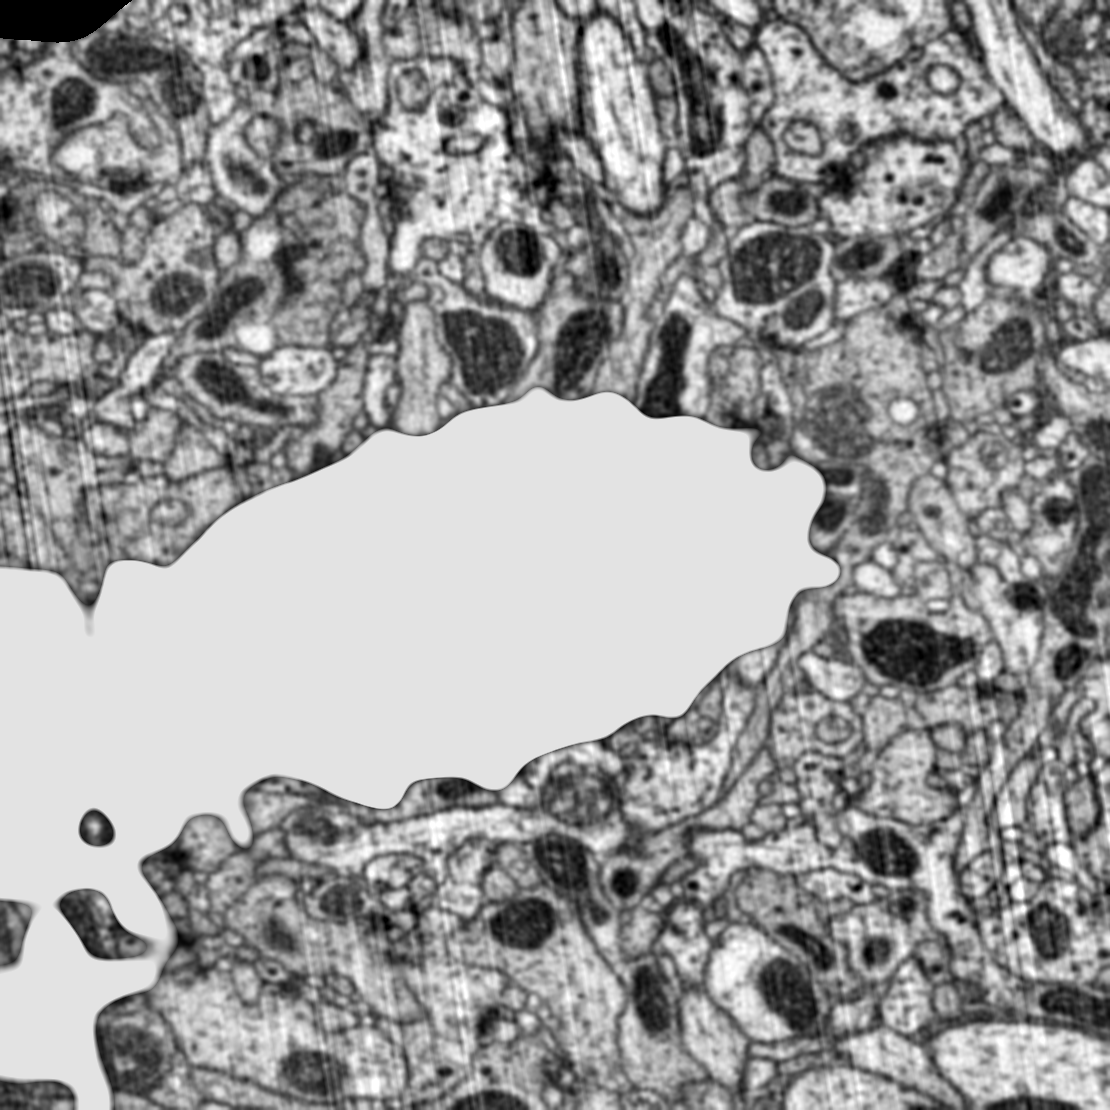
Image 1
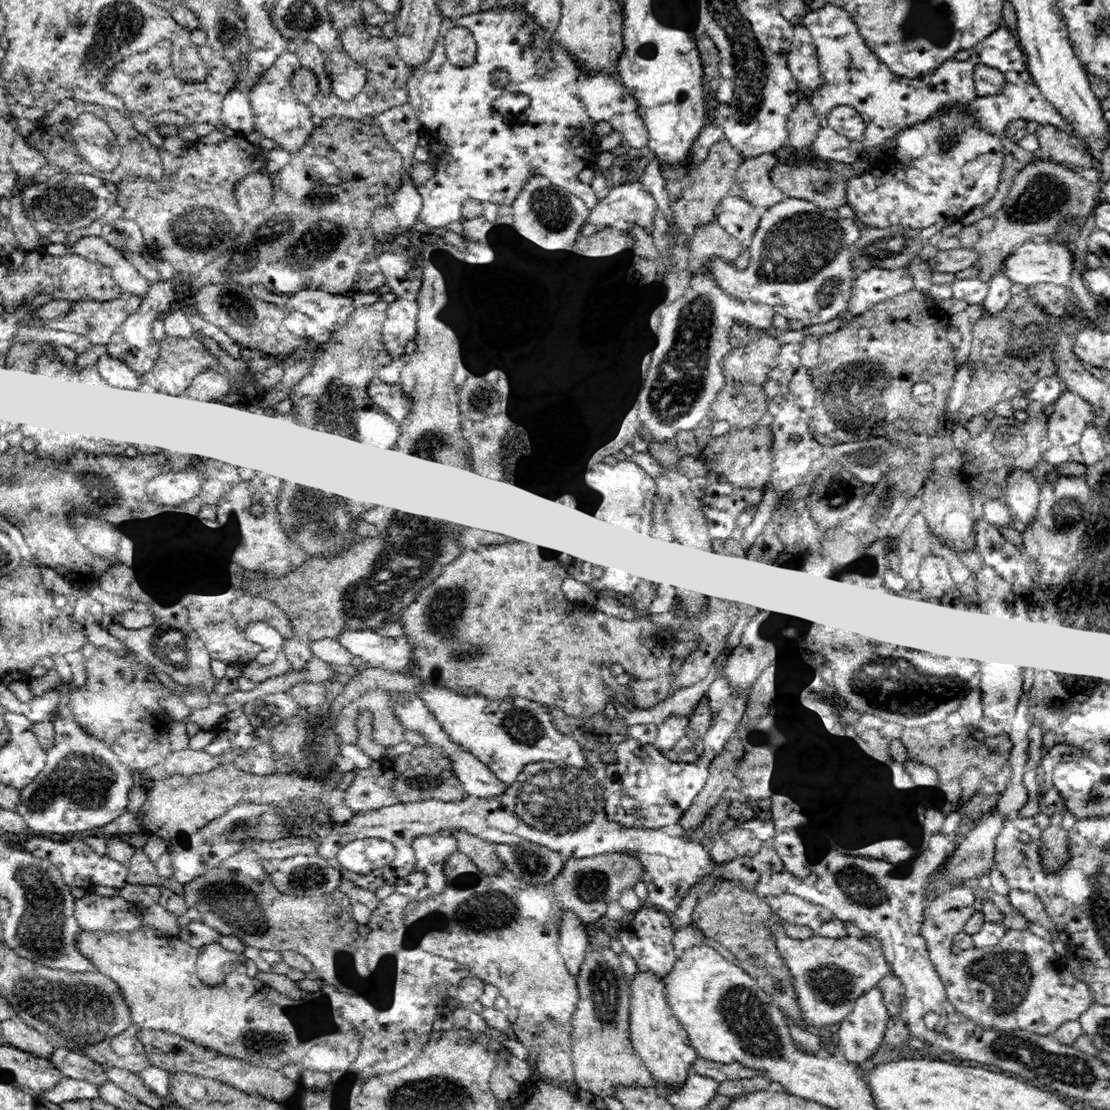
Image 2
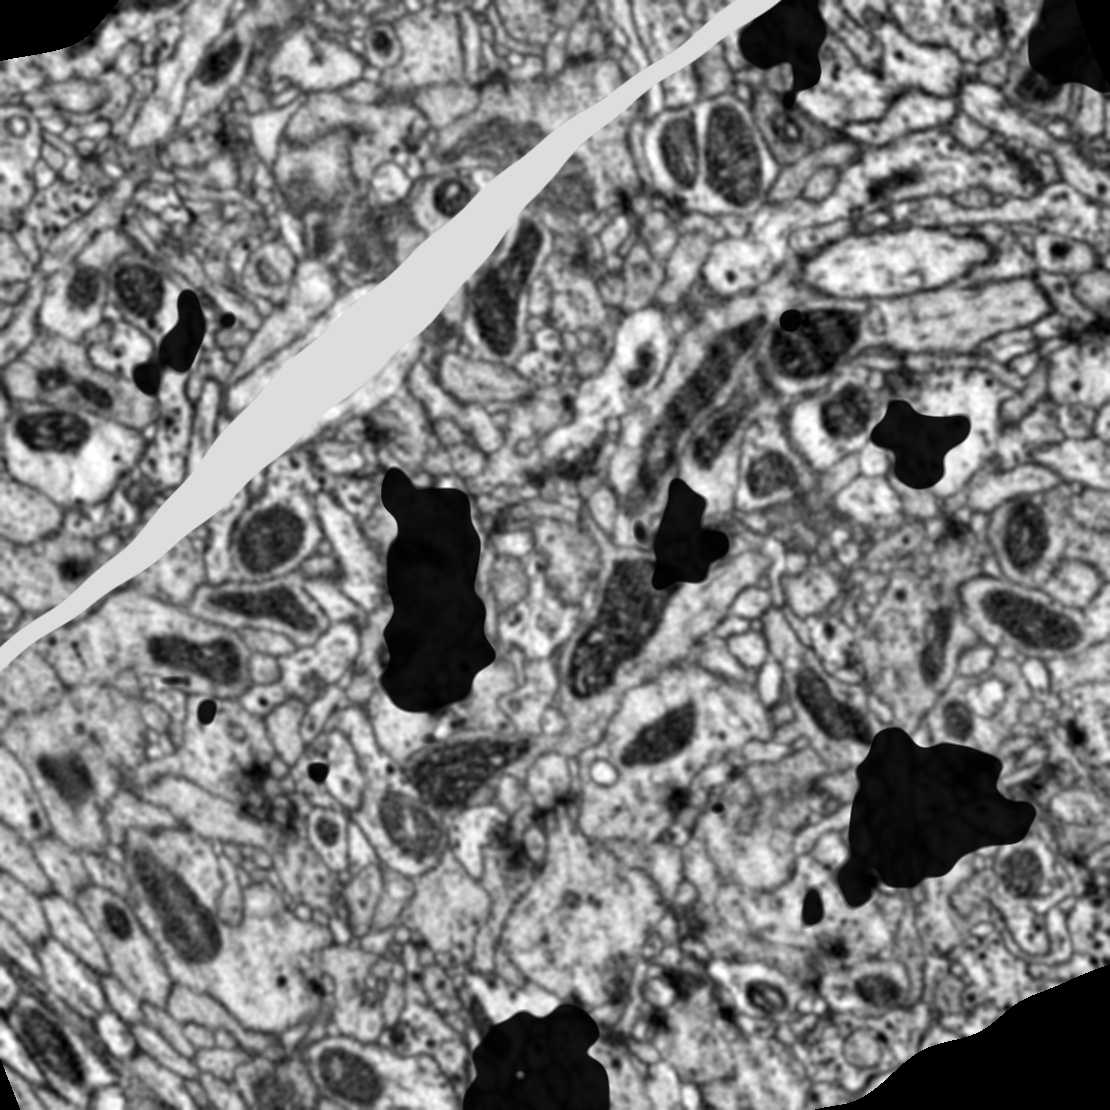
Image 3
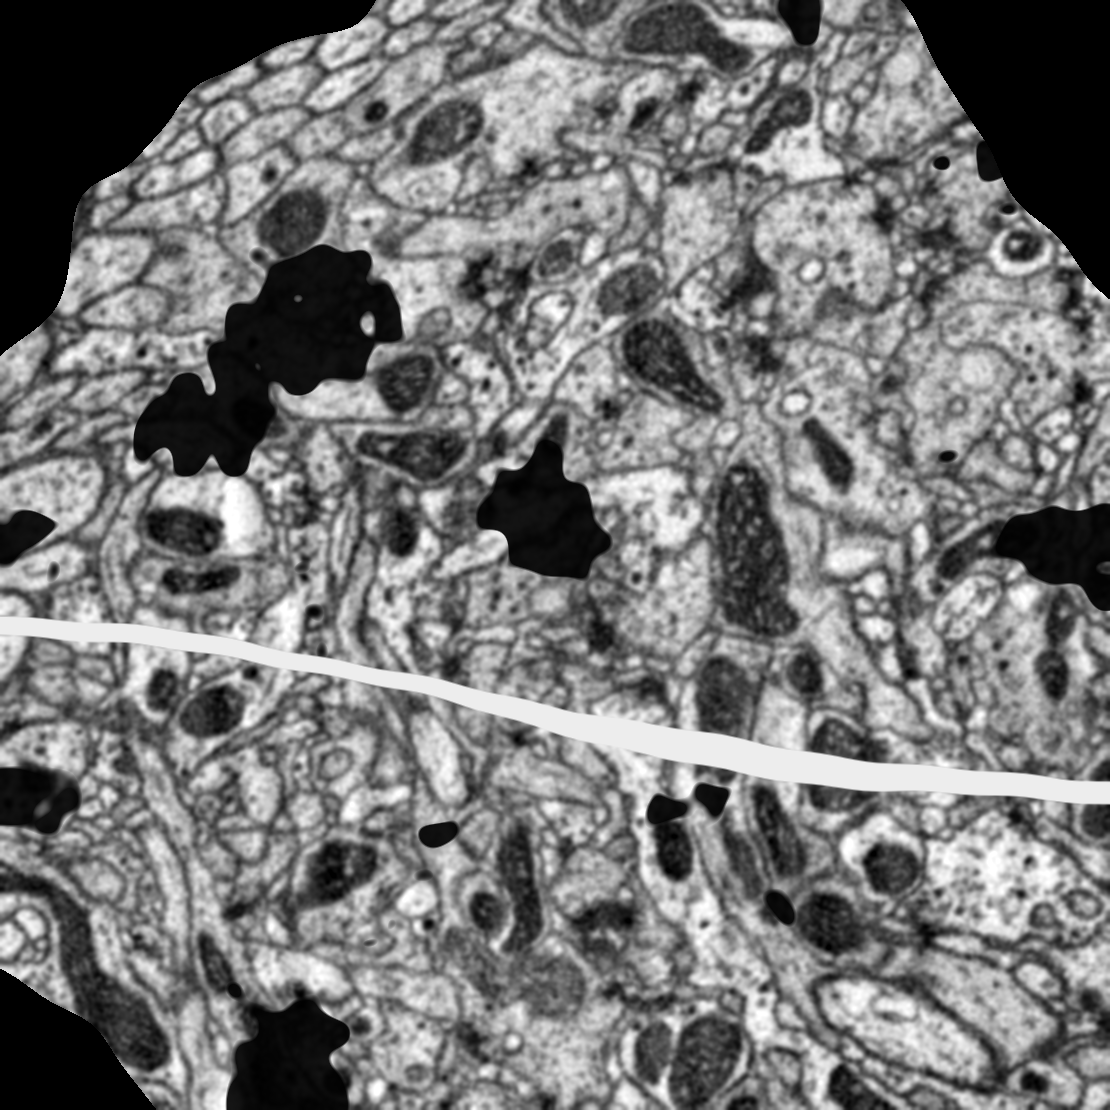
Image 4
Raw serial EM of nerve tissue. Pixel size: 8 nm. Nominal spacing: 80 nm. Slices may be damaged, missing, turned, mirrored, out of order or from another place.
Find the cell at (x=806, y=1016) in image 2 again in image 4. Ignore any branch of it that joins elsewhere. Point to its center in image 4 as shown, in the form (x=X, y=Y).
(x=158, y=666)

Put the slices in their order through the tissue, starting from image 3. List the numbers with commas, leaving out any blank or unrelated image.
3, 4, 1, 2

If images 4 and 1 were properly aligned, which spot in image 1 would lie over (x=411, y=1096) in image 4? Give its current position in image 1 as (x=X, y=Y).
(x=1015, y=444)

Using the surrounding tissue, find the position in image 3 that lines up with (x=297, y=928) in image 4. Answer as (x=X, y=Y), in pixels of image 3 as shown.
(x=288, y=115)

